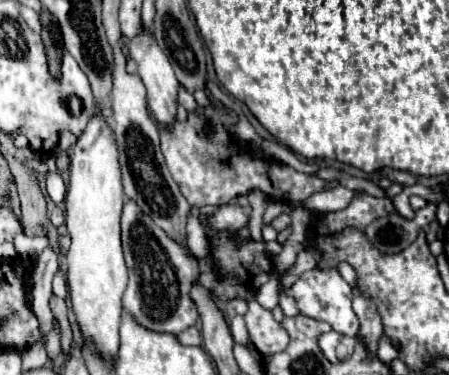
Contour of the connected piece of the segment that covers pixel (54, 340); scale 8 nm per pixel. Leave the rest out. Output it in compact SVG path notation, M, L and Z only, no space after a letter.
M54 321L54 331L50 335L46 335L46 349L48 349L48 357L54 359L62 349L60 349L60 331L58 331L58 323Z

